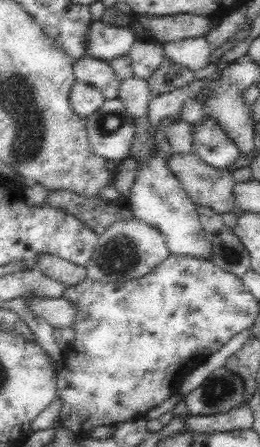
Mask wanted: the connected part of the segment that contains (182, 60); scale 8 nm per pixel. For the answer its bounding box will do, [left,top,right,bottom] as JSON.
[162,35,215,72]

